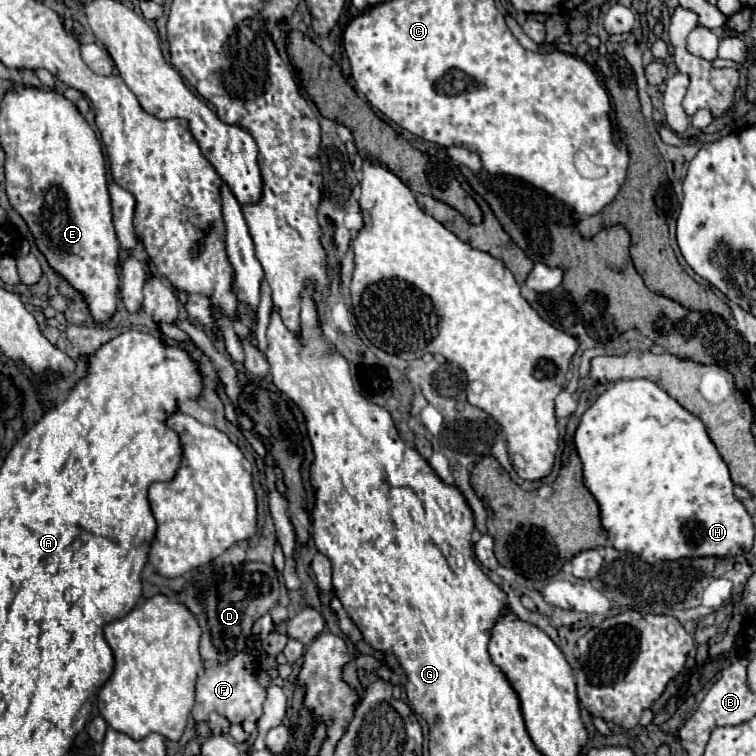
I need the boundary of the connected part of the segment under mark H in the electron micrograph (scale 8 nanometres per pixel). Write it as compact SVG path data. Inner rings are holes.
M619 380L615 384L611 384L597 400L595 404L583 414L575 436L575 450L581 458L583 464L583 480L587 490L593 494L593 498L599 504L599 512L601 512L601 526L607 530L609 538L613 540L613 548L615 550L623 550L623 552L631 552L639 558L643 558L649 564L661 562L661 560L679 560L679 558L731 558L731 556L739 556L745 554L753 548L753 536L755 536L755 528L753 528L753 520L747 512L747 508L735 498L733 494L733 482L729 478L729 470L727 464L723 462L723 458L719 456L715 444L711 442L711 438L707 436L707 430L703 426L703 422L699 418L695 418L693 414L689 414L685 408L681 408L665 390L661 390L655 382L651 380Z

